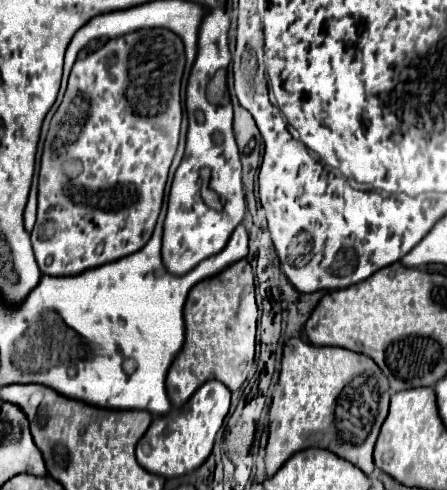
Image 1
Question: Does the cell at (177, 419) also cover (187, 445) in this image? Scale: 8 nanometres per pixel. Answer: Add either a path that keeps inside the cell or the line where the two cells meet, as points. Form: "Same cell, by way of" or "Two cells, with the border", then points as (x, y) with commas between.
Same cell, by way of (189, 442)

